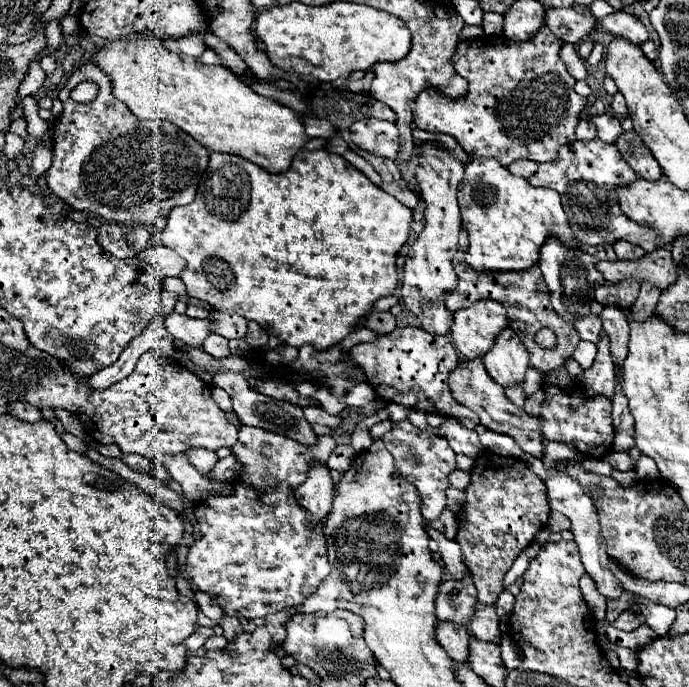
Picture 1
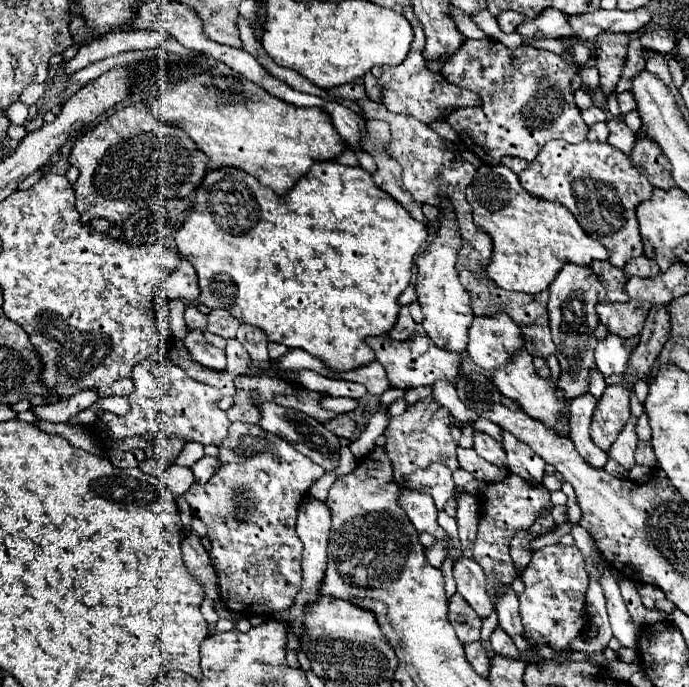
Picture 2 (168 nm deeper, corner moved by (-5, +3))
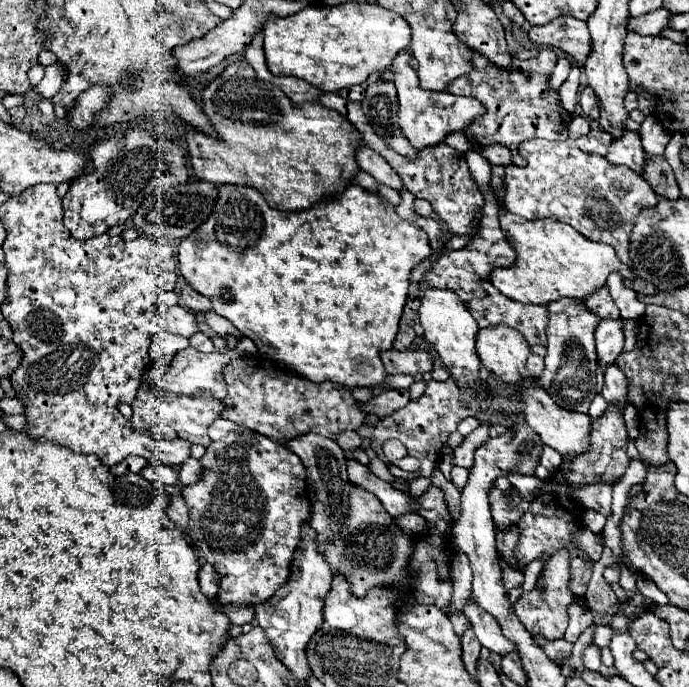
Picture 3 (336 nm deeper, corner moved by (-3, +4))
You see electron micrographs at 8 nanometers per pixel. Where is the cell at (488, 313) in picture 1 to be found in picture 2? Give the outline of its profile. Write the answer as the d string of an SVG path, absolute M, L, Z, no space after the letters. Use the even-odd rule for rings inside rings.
M509 316L475 318L469 328L467 352L485 370L503 368L515 352L523 348L523 334Z

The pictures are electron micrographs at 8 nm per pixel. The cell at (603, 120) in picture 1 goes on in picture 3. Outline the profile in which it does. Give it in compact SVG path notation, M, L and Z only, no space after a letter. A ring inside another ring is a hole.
M625 131L625 135L621 135L619 139L613 139L607 159L615 165L627 165L633 171L641 173L645 161L645 149L641 145L639 135L633 131Z

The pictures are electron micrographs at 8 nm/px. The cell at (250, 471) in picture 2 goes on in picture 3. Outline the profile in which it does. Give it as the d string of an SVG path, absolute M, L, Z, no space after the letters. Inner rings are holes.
M215 419L215 423L211 423L209 427L209 437L211 437L211 445L207 447L207 453L205 457L201 459L201 465L203 465L203 479L197 481L195 485L189 485L189 487L183 487L181 489L181 495L189 507L189 535L193 537L193 543L199 547L199 553L201 557L211 563L215 567L215 571L219 573L219 593L217 593L217 603L221 605L259 605L263 601L267 601L289 577L289 567L291 567L291 559L293 559L293 553L295 553L295 547L299 543L299 531L301 531L301 525L305 521L311 519L311 501L307 497L307 481L305 481L305 467L303 467L303 461L299 461L299 457L289 451L285 445L281 443L275 443L271 439L267 439L265 435L259 435L247 427L239 427L227 419Z

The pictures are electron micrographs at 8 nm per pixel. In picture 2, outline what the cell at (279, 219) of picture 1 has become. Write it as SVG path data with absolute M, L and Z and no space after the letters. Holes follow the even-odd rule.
M339 162L313 164L313 168L307 172L307 176L303 176L283 198L277 198L275 192L271 192L269 188L263 188L253 176L249 176L237 168L221 168L221 172L207 172L207 176L203 178L201 186L195 192L195 208L193 208L193 212L189 212L189 220L181 226L181 230L175 236L177 250L181 252L181 256L185 256L191 262L191 266L197 272L197 280L199 280L199 288L201 288L201 296L197 300L199 304L203 304L211 310L217 310L217 308L227 310L239 322L261 328L267 334L269 342L285 344L291 350L301 348L301 350L317 356L335 374L367 366L375 360L375 352L365 344L365 338L389 334L391 328L395 326L399 308L401 308L399 296L411 280L415 254L419 252L419 248L425 242L427 242L425 224L413 220L397 200L393 200L387 192L377 188L369 172L365 172L363 168L341 166Z

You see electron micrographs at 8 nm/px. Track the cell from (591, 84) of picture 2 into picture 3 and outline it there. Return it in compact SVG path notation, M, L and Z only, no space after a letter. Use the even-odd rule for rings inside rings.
M585 87L581 91L579 103L581 103L581 109L587 117L591 117L591 119L599 117L599 105L597 105L597 99L595 99L595 91L591 91L591 87Z

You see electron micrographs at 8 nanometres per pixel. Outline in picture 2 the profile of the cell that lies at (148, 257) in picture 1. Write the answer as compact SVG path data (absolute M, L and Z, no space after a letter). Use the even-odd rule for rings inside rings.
M183 258L179 270L175 272L175 282L165 282L167 298L177 298L183 302L197 302L199 298L199 286L197 286L197 274L195 268Z

